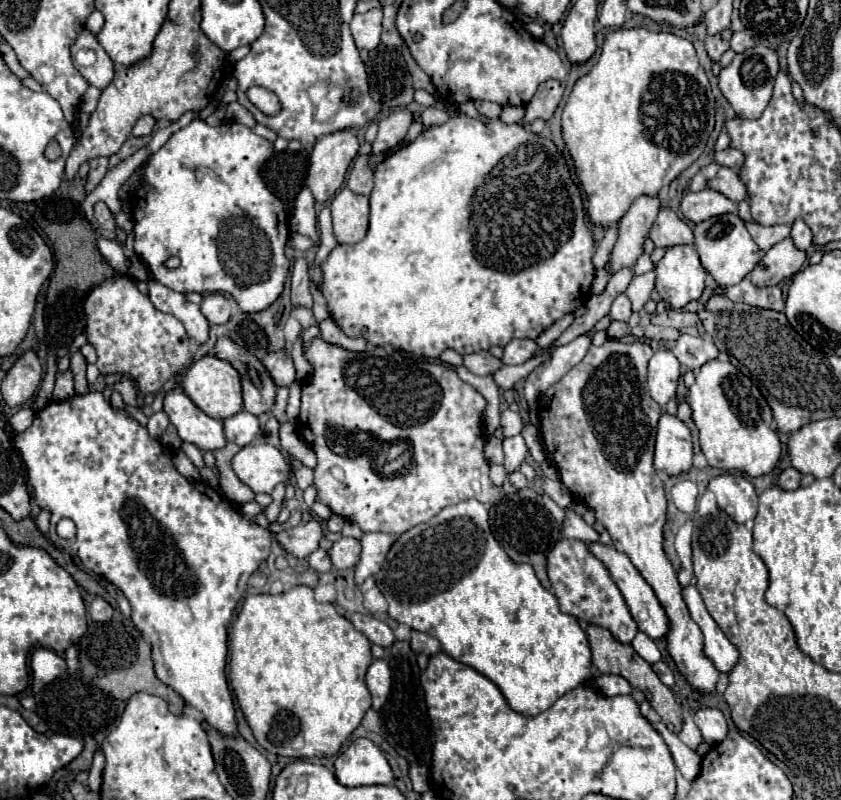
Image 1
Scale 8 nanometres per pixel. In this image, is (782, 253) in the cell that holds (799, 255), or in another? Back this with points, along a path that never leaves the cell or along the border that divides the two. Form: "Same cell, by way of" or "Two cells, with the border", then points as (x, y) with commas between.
Same cell, by way of (791, 258)

